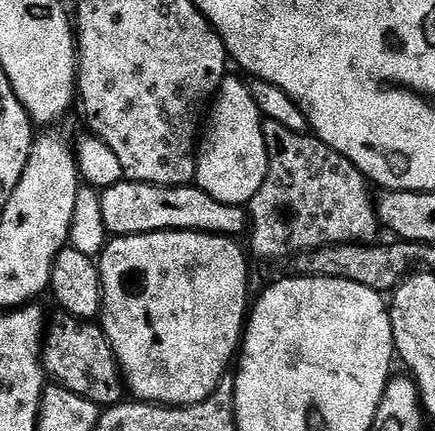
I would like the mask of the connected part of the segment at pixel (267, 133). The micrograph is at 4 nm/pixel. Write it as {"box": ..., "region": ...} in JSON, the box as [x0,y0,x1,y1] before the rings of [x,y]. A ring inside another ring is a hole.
{"box":[246,119,381,260],"region":[[[265,119],[262,125],[262,137],[266,141],[268,168],[262,181],[262,189],[254,193],[246,210],[250,220],[252,235],[251,254],[260,259],[291,260],[293,255],[303,251],[313,251],[319,247],[330,247],[339,243],[361,243],[372,245],[377,242],[376,234],[381,234],[380,219],[376,216],[376,205],[370,184],[342,153],[330,149],[315,135],[278,125],[278,121]]]}

